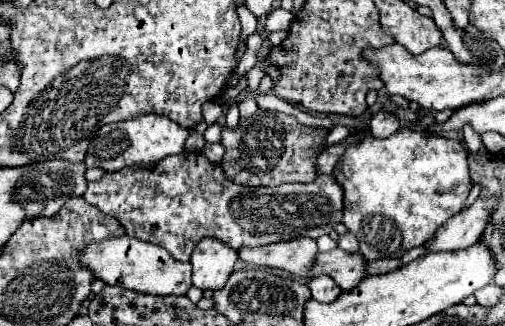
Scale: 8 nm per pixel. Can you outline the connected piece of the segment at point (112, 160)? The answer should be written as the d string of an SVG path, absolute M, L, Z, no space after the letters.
M142 115L118 123L110 123L100 127L88 147L88 155L84 163L88 167L100 167L104 171L120 171L124 167L132 167L134 163L158 163L160 159L168 155L178 155L184 151L184 141L190 135L190 131L182 129L174 121L170 121L164 115Z

